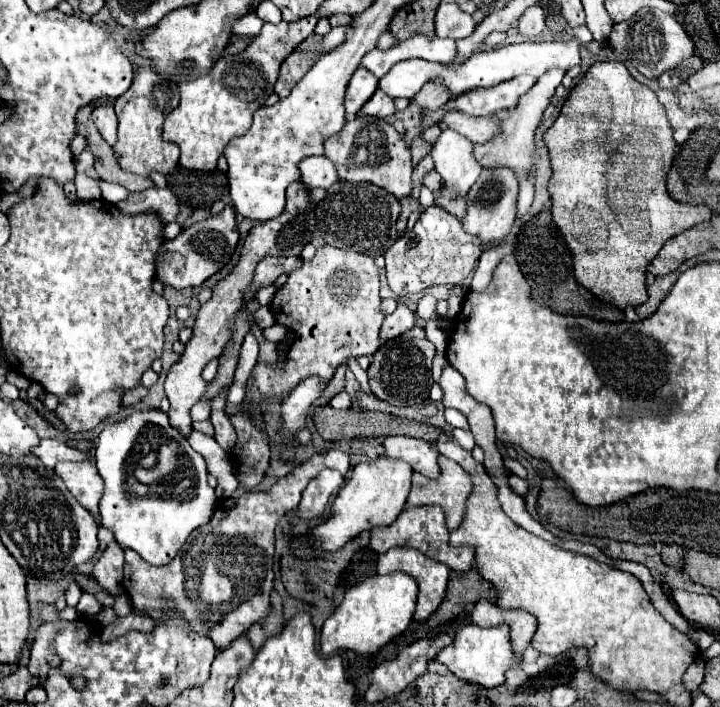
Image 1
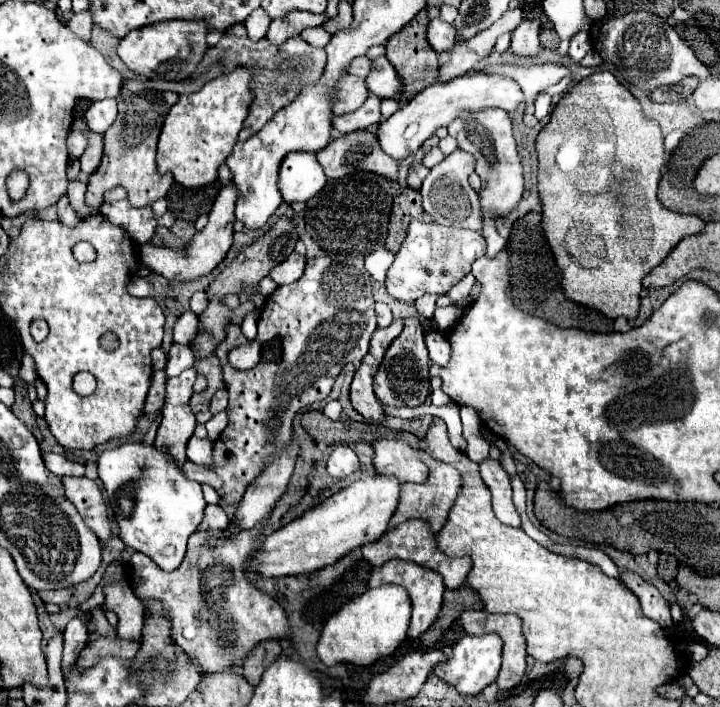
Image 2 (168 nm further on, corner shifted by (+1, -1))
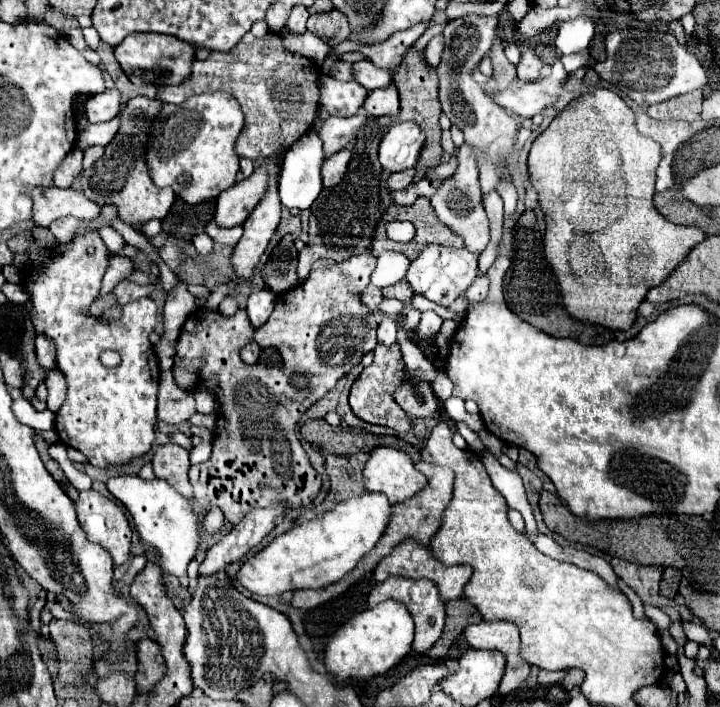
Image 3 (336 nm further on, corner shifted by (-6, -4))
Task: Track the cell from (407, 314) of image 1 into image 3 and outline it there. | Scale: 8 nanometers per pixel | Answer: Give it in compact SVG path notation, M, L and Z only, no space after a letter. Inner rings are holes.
M395 343L393 347L383 347L377 345L375 347L375 359L369 367L365 367L361 371L361 375L355 379L355 383L351 385L351 393L349 393L349 405L353 409L353 413L373 425L383 425L383 427L391 427L399 433L405 433L411 427L411 419L407 417L407 413L395 403L393 393L395 389L405 383L409 377L405 373L405 363L401 359L401 351L399 345Z

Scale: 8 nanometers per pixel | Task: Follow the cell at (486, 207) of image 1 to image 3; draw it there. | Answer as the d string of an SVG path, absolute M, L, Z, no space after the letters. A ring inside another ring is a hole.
M467 15L461 19L453 19L445 25L443 37L445 37L445 51L443 59L437 65L439 75L439 101L443 113L451 119L453 125L463 129L465 141L477 147L483 147L485 153L479 161L479 179L481 189L495 189L499 181L497 173L497 157L503 155L509 157L515 133L517 133L517 121L509 113L505 113L503 107L493 103L489 93L471 77L471 73L479 67L481 59L487 55L497 31L497 17L481 17L481 15Z

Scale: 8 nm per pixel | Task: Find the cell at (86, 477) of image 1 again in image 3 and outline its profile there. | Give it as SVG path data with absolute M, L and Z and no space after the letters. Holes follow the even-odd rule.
M97 491L81 493L75 509L85 537L109 551L115 565L123 565L129 559L133 537L123 509L119 509L115 501L99 495Z

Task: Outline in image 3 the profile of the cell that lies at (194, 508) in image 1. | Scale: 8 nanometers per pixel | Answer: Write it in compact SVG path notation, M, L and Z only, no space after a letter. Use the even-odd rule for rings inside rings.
M119 475L115 479L109 479L107 483L109 493L119 499L127 511L131 513L135 521L135 529L139 537L159 549L161 553L161 567L165 573L171 573L179 577L183 591L187 589L187 565L193 559L197 545L199 545L199 513L191 511L189 501L179 495L167 481L153 479L153 481L143 481L135 475Z

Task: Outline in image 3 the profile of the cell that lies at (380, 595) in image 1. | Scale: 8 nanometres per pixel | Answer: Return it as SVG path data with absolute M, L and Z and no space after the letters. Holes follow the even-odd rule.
M383 601L373 609L357 613L343 627L335 631L325 649L325 667L339 681L369 679L387 673L397 665L411 649L413 643L413 619L405 605L399 601Z

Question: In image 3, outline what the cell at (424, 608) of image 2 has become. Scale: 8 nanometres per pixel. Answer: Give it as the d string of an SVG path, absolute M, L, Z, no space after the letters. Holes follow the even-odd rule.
M389 577L387 581L383 583L377 583L373 587L373 591L369 593L369 607L375 607L387 599L395 599L399 603L403 603L407 607L407 611L411 613L413 621L415 621L415 641L413 641L413 651L417 653L425 653L429 651L435 641L441 637L441 631L443 631L443 623L445 623L445 605L443 601L439 599L439 591L435 587L433 581L429 579L419 579L419 581L411 581L411 579L405 579L405 577Z

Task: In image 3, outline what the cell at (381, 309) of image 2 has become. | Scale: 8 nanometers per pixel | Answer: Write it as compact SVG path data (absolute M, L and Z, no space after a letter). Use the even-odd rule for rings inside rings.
M385 317L377 329L377 339L379 343L383 343L385 347L391 347L395 343L395 335L397 335L397 323L391 317Z

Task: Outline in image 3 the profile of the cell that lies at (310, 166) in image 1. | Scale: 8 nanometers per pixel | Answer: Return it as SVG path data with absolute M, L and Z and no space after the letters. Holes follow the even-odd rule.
M309 131L301 139L297 139L283 157L283 171L279 175L279 199L287 209L309 209L313 201L319 197L321 185L321 165L323 165L323 145L315 131Z

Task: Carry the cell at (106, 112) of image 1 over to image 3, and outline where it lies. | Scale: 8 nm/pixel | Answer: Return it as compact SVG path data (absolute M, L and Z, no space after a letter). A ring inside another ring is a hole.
M105 89L99 95L91 95L85 101L85 113L89 123L101 123L113 119L121 111L119 103L119 91L117 89Z

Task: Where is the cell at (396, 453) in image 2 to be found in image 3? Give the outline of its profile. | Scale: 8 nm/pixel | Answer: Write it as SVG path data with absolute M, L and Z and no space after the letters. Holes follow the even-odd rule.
M377 447L363 467L363 485L369 493L385 493L389 503L395 505L417 495L427 485L427 479L413 467L407 453Z

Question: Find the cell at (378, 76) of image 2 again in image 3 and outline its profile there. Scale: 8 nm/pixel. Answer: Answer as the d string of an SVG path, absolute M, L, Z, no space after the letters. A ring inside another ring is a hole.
M361 59L361 61L353 63L353 67L355 67L355 81L361 83L367 91L387 87L389 81L391 81L391 73L387 69L377 69L367 59Z

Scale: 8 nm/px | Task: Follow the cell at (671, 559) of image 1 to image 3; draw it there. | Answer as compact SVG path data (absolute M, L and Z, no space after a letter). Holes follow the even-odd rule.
M667 567L663 571L663 579L661 579L661 587L659 587L659 593L663 597L675 597L677 595L677 589L679 589L679 581L681 581L681 571L679 569L673 569L673 567Z

